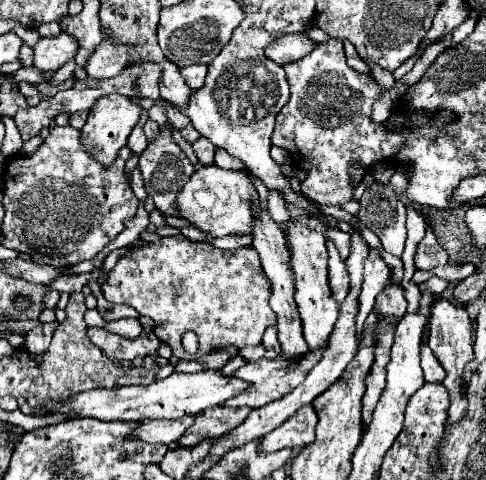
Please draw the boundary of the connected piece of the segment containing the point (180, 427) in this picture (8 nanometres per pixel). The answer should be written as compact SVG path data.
M185 416L185 418L175 418L175 420L141 420L139 430L135 430L135 436L147 442L161 442L161 444L171 444L179 440L185 430L193 424L195 416Z

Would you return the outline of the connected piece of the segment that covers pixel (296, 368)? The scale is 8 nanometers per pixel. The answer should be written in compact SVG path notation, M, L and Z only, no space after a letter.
M325 344L325 346L317 348L317 350L309 350L307 354L299 356L297 360L289 360L287 356L279 354L273 360L261 358L259 362L249 362L245 368L241 368L239 372L235 372L235 376L239 376L239 378L255 384L255 388L251 388L251 392L243 392L243 396L235 396L235 400L231 400L231 404L225 404L225 406L233 406L233 408L237 408L237 406L259 408L263 404L269 404L271 400L277 400L279 396L285 396L287 392L291 392L293 388L297 388L305 380L305 376L309 374L309 370L323 358L323 352L327 350L327 346L329 344Z

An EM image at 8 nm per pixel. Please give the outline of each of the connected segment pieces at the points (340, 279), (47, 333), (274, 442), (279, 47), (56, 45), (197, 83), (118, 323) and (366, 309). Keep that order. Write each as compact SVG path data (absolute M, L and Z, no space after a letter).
M327 242L327 250L329 250L329 280L331 280L331 288L335 292L335 300L345 300L345 296L349 294L349 272L345 268L345 260L339 256L337 248L333 246L333 242Z
M57 322L55 324L43 324L41 328L35 328L31 330L27 336L25 336L25 348L27 352L35 358L35 356L41 356L49 344L51 344L51 336L53 336L53 330L57 328Z
M313 406L299 410L295 416L291 416L291 420L287 420L287 424L281 424L261 440L263 450L275 452L281 448L301 448L311 444L311 440L315 440L317 422L319 418Z
M305 32L287 34L287 36L281 36L279 40L275 40L275 44L271 44L267 48L267 56L271 56L271 60L275 60L283 66L283 64L301 60L303 56L311 54L315 46L317 44Z
M61 32L55 38L41 38L37 42L37 46L33 48L35 52L35 66L39 70L47 70L47 72L55 72L61 66L65 66L71 58L75 58L79 50L79 42L77 38Z
M205 64L187 66L187 68L181 68L181 74L183 74L187 86L191 86L191 88L203 88L205 76L207 76L207 66Z
M121 318L121 320L113 320L113 322L107 322L105 330L113 332L113 334L119 334L123 338L129 338L129 340L135 340L141 332L143 332L143 326L137 318Z
M371 248L367 258L365 258L365 278L363 278L363 286L361 286L361 294L359 294L359 310L357 310L357 316L355 316L357 344L361 344L363 324L365 324L367 316L373 312L375 298L389 284L391 284L391 268L385 264L379 250Z

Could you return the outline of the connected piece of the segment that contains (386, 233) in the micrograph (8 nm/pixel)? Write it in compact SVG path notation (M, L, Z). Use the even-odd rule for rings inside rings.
M375 182L371 188L367 188L359 204L361 222L379 236L383 248L389 254L401 258L407 240L407 228L405 206L397 190L391 184Z

